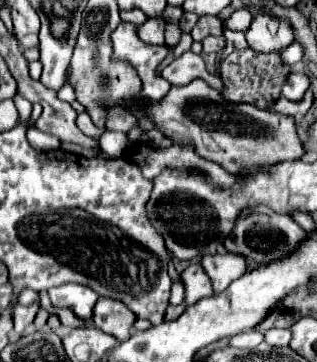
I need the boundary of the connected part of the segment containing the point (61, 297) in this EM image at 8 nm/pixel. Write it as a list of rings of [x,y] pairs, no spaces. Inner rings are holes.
[[[63,284],[49,290],[49,298],[57,308],[69,308],[77,318],[91,320],[93,306],[97,302],[97,294],[81,284]]]

